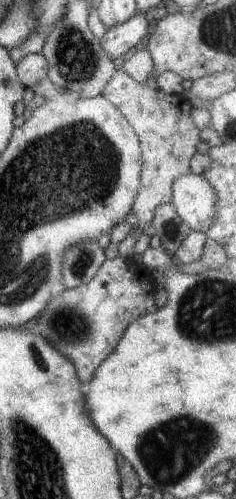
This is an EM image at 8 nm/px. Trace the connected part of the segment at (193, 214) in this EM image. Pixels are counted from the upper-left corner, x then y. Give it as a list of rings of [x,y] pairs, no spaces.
[[[190,172],[175,179],[171,203],[192,231],[206,234],[215,223],[217,194],[204,175]]]

